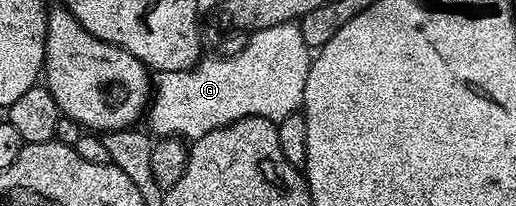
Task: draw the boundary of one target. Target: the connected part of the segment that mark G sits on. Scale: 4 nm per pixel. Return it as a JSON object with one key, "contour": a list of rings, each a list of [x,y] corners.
{"contour":[[[298,22],[282,23],[281,25],[273,25],[273,29],[261,29],[254,32],[248,38],[245,49],[241,49],[241,53],[237,53],[233,57],[223,59],[222,61],[215,61],[219,63],[205,63],[205,61],[196,62],[191,65],[185,71],[161,71],[154,76],[153,90],[149,100],[149,106],[145,112],[146,122],[151,122],[150,130],[154,132],[156,136],[176,136],[184,141],[194,141],[205,137],[205,133],[213,133],[213,129],[221,129],[227,127],[230,123],[235,123],[239,119],[245,117],[265,117],[272,121],[278,121],[296,114],[303,106],[303,94],[305,93],[305,81],[309,77],[309,69],[311,68],[311,60],[313,58],[312,48],[305,45],[305,37],[301,37],[301,29]]]}

